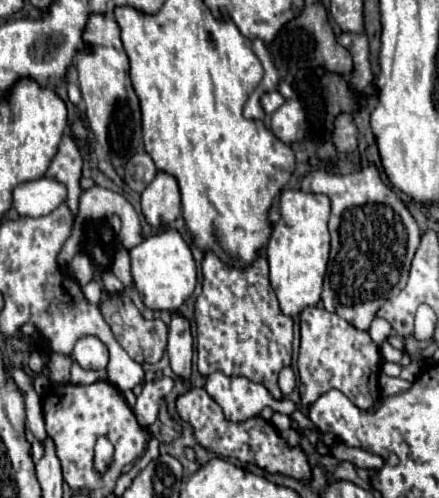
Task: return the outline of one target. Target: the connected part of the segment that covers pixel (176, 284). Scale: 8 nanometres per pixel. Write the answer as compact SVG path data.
M161 228L149 236L145 236L137 246L129 250L131 256L131 272L135 278L137 292L143 304L151 310L171 312L179 310L181 304L191 296L197 284L197 268L191 256L191 250L179 230Z

